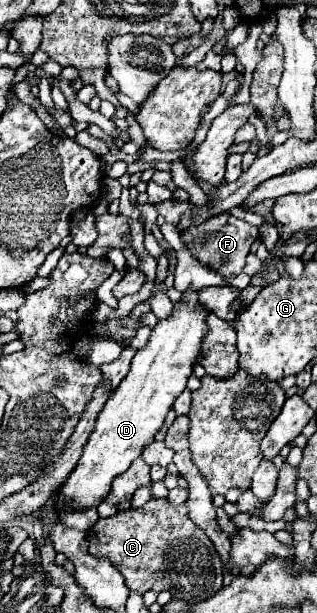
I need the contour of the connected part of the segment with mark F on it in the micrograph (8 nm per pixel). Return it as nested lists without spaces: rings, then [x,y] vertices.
[[[217,215],[181,231],[181,239],[193,257],[223,277],[235,277],[243,271],[245,257],[249,255],[249,247],[257,237],[259,237],[257,227],[229,215]]]

